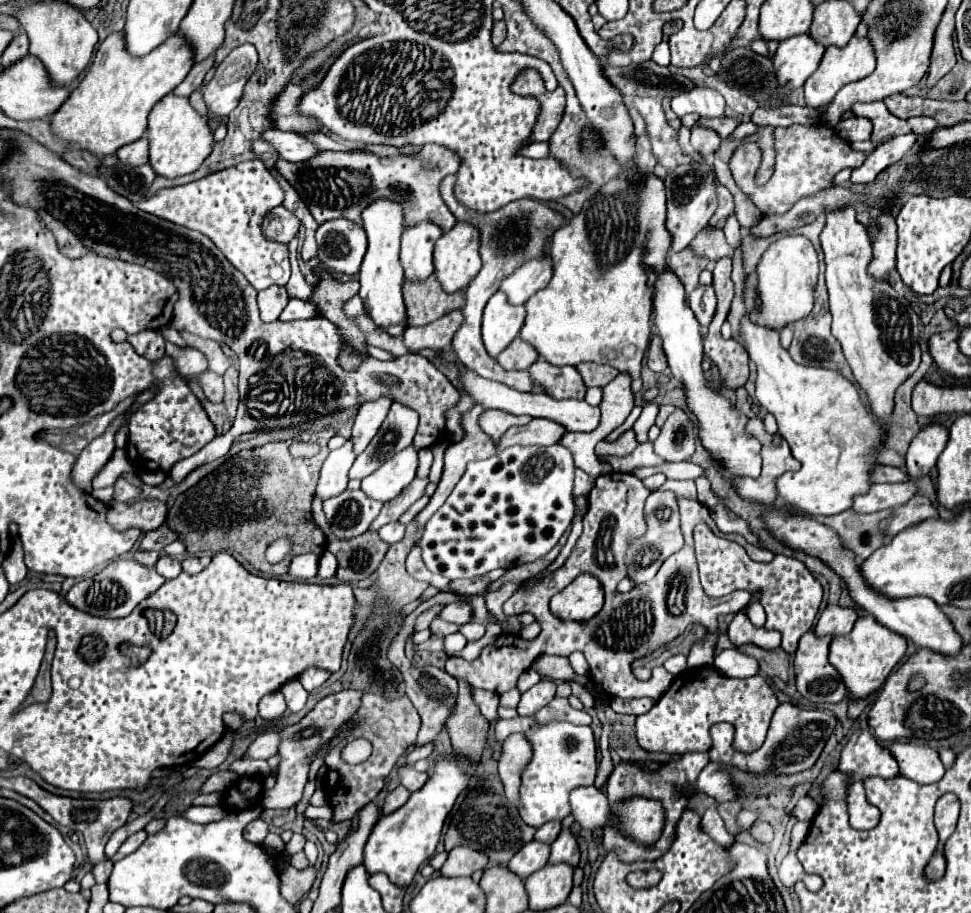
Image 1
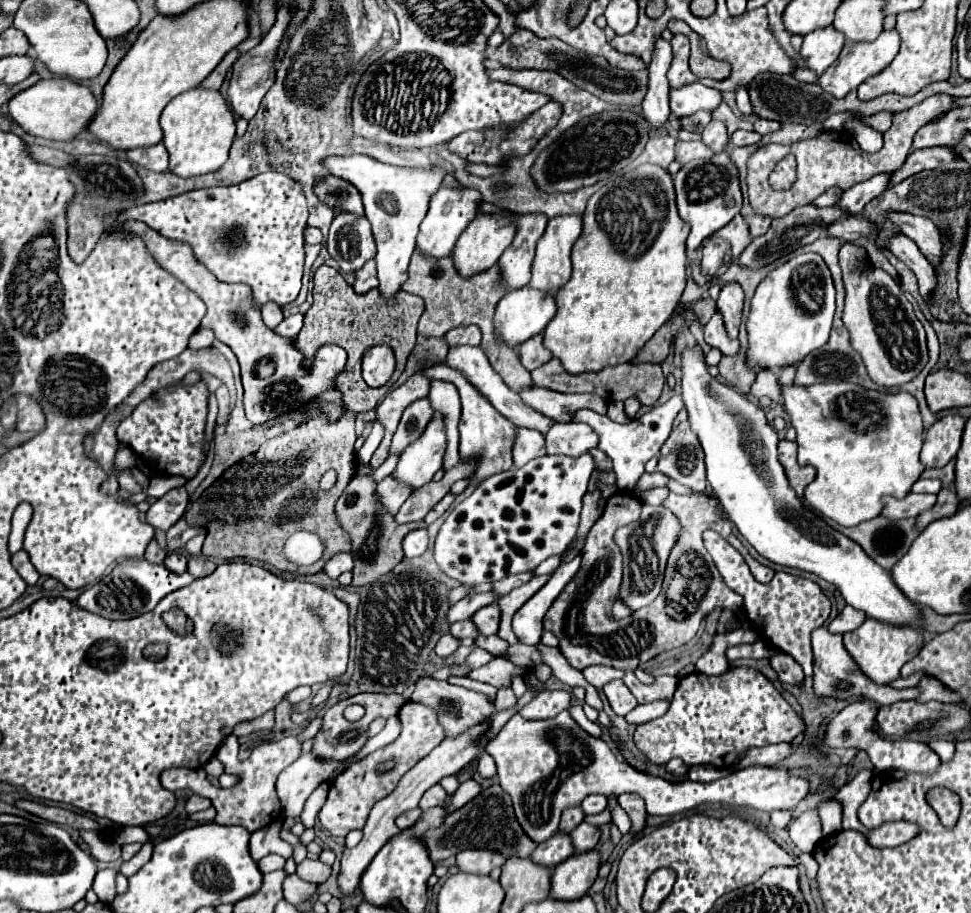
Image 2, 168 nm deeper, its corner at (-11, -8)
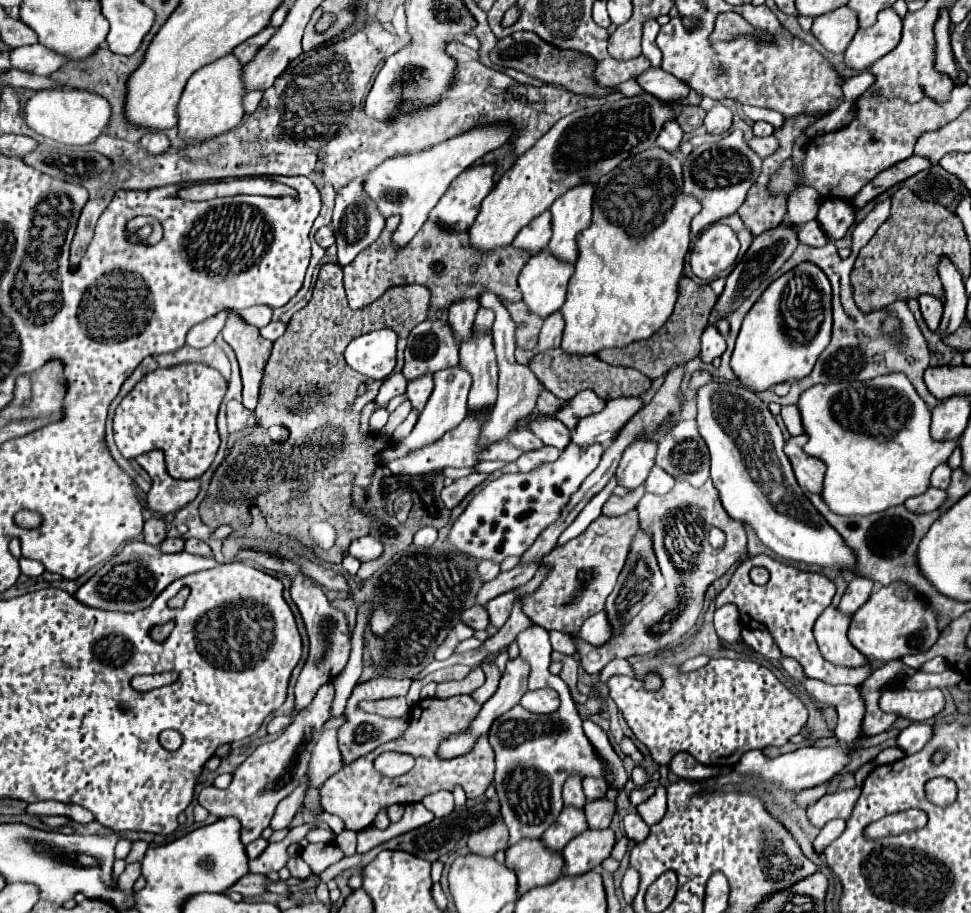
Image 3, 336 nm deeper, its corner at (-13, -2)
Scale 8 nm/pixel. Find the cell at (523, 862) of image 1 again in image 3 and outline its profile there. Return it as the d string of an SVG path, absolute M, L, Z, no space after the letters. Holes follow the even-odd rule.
M563 807L559 819L543 833L541 839L551 851L563 851L563 847L569 843L569 839L573 839L575 835L579 835L585 829L587 829L585 811L577 809L577 807Z

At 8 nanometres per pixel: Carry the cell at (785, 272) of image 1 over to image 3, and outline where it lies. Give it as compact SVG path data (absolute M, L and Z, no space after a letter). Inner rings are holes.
M801 263L789 273L781 275L759 297L753 309L747 313L737 337L735 351L731 355L731 369L743 387L761 393L777 383L793 383L811 373L817 357L829 345L831 339L831 285L825 273L813 263Z

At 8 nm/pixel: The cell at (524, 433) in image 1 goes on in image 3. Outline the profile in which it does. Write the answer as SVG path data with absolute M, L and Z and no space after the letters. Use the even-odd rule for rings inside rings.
M619 397L605 405L601 413L585 417L579 421L573 431L573 443L591 445L591 443L609 443L613 435L643 407L641 397Z

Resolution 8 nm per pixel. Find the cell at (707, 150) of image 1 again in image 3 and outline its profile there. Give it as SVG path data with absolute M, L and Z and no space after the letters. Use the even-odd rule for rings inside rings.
M715 105L713 109L707 111L705 115L705 127L707 127L707 133L713 133L713 135L721 135L725 131L729 131L731 127L731 117L733 117L733 111L725 105Z

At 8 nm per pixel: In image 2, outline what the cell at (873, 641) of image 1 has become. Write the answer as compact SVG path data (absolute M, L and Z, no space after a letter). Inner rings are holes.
M867 619L859 629L843 635L843 645L871 681L875 681L877 685L889 685L899 679L901 667L921 651L923 635L917 629L895 629L893 625L881 625L879 621Z

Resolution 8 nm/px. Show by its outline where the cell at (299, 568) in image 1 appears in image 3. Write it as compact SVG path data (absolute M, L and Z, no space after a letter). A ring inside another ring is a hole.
M367 535L367 537L359 537L351 543L349 547L349 555L357 557L359 561L371 561L371 559L379 559L379 555L383 553L383 543L377 541L375 537Z

